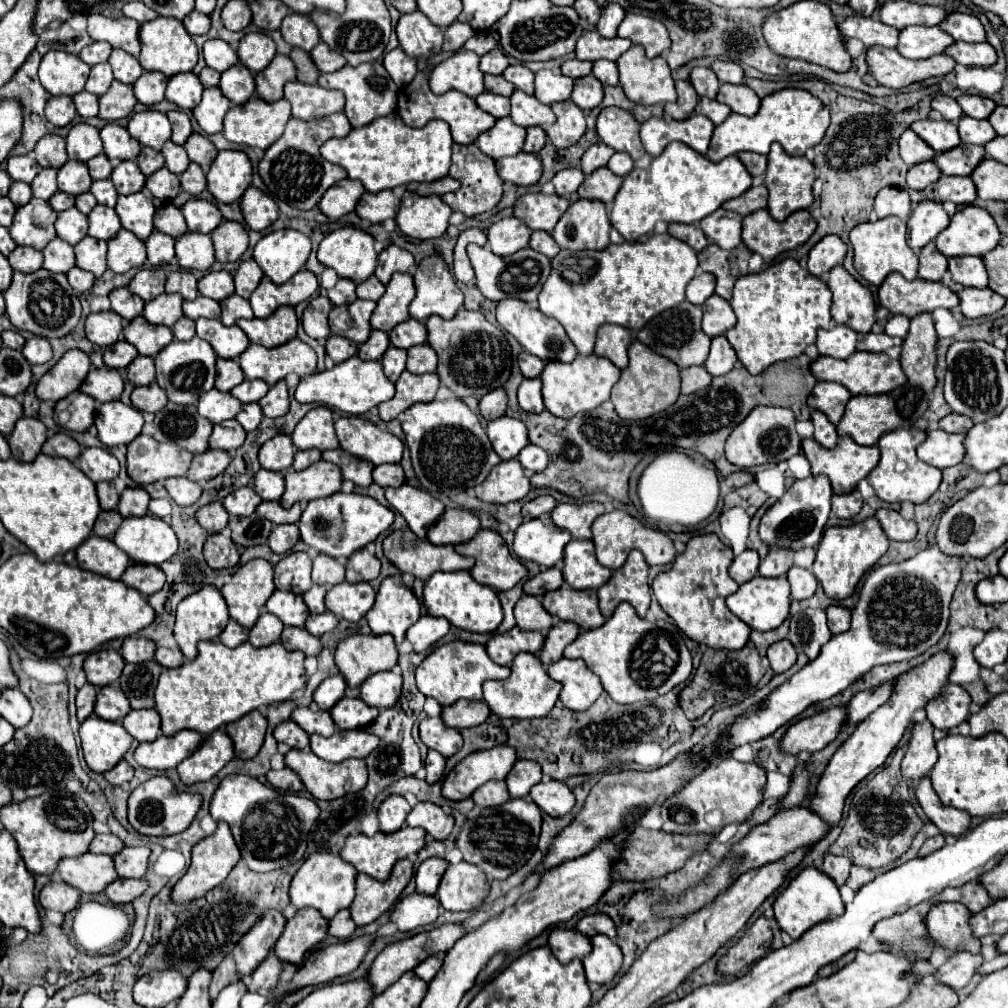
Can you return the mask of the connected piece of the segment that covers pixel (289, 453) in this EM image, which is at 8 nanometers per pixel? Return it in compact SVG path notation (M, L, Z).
M278 434L272 440L260 446L260 466L272 472L286 472L292 466L296 448L292 446L290 436Z

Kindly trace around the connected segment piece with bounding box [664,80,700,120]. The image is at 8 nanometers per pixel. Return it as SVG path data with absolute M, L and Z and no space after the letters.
M686 80L676 82L676 92L678 92L678 100L672 104L666 104L664 112L674 120L686 120L694 112L700 96L696 94L694 86Z

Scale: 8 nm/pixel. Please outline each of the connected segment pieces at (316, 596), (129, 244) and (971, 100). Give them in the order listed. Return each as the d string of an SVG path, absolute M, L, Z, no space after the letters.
M314 584L308 592L302 594L302 598L304 598L304 602L306 602L306 606L310 608L312 614L322 614L322 612L326 610L326 606L324 606L324 596L326 596L326 592L328 592L326 586L316 586L316 584Z
M120 230L108 240L108 268L124 274L130 268L140 268L146 262L146 246L132 232Z
M962 94L962 96L958 96L956 100L958 100L960 108L962 108L962 110L964 110L968 116L978 118L978 120L988 118L988 116L990 116L990 112L992 112L992 108L996 106L996 104L994 104L990 98L986 98L986 96Z

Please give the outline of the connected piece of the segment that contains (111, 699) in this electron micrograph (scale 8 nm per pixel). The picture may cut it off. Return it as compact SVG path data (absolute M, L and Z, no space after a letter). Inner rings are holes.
M110 684L110 686L104 686L98 690L94 712L104 720L118 722L120 718L124 718L130 712L130 704L128 704L128 698L124 696L124 692L120 692L120 686Z

